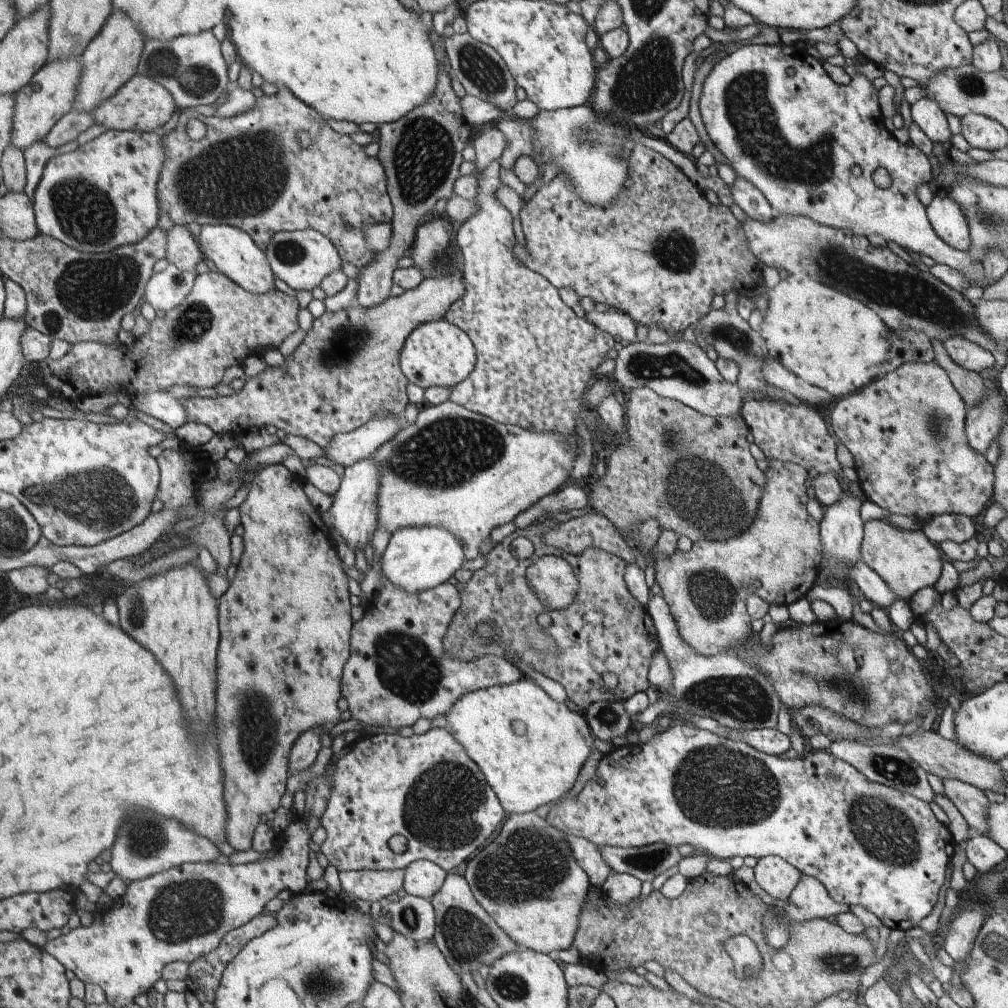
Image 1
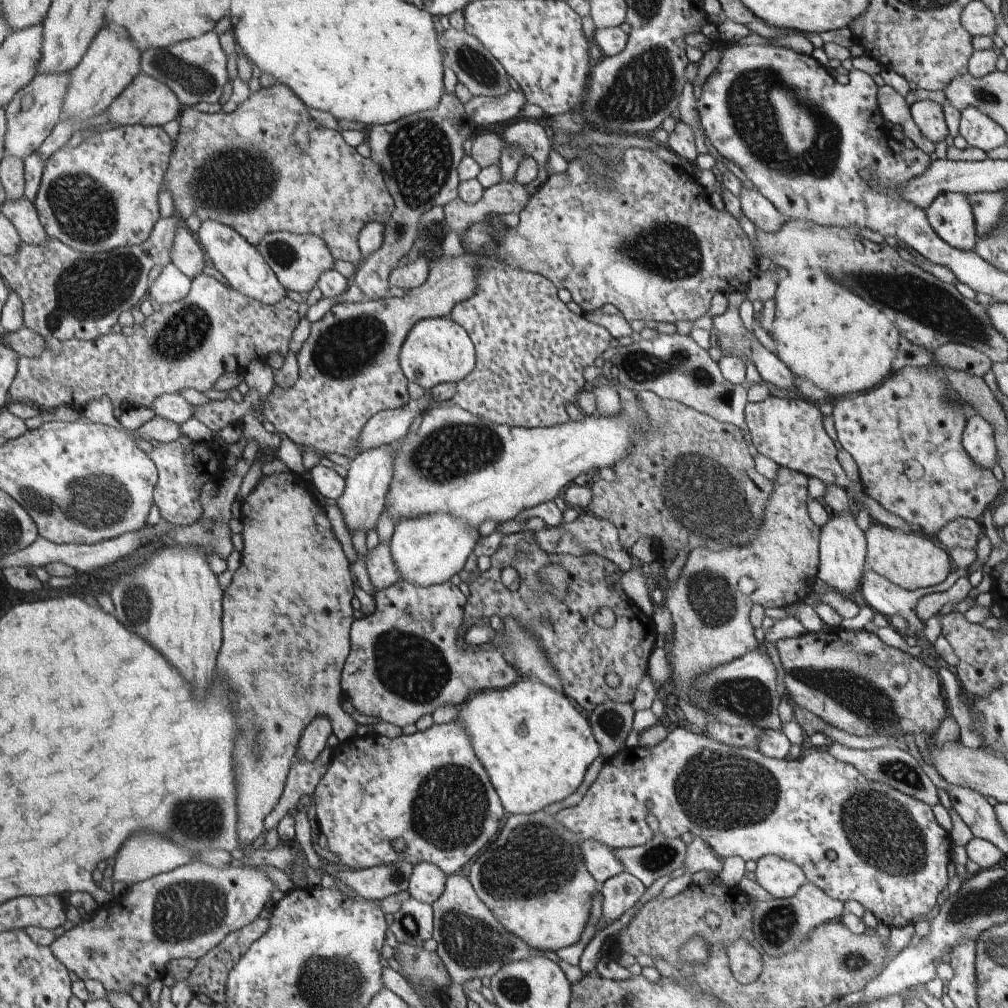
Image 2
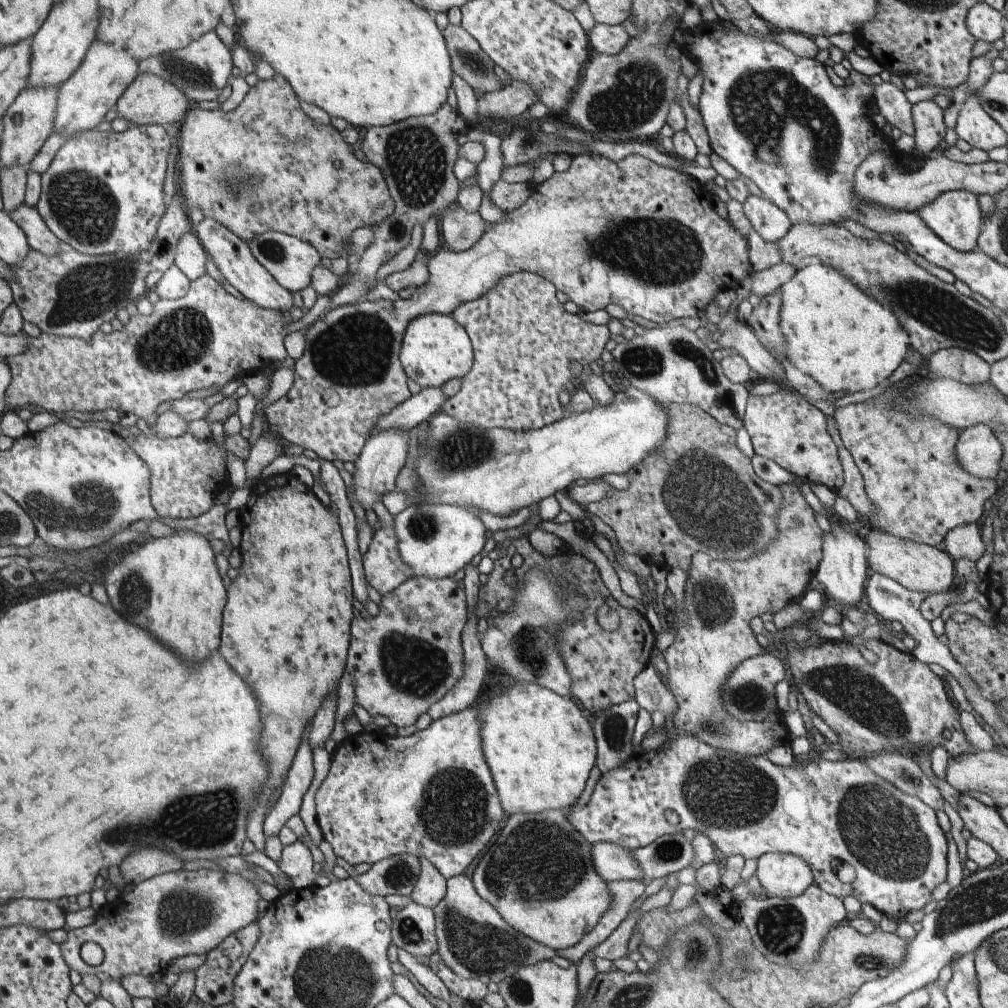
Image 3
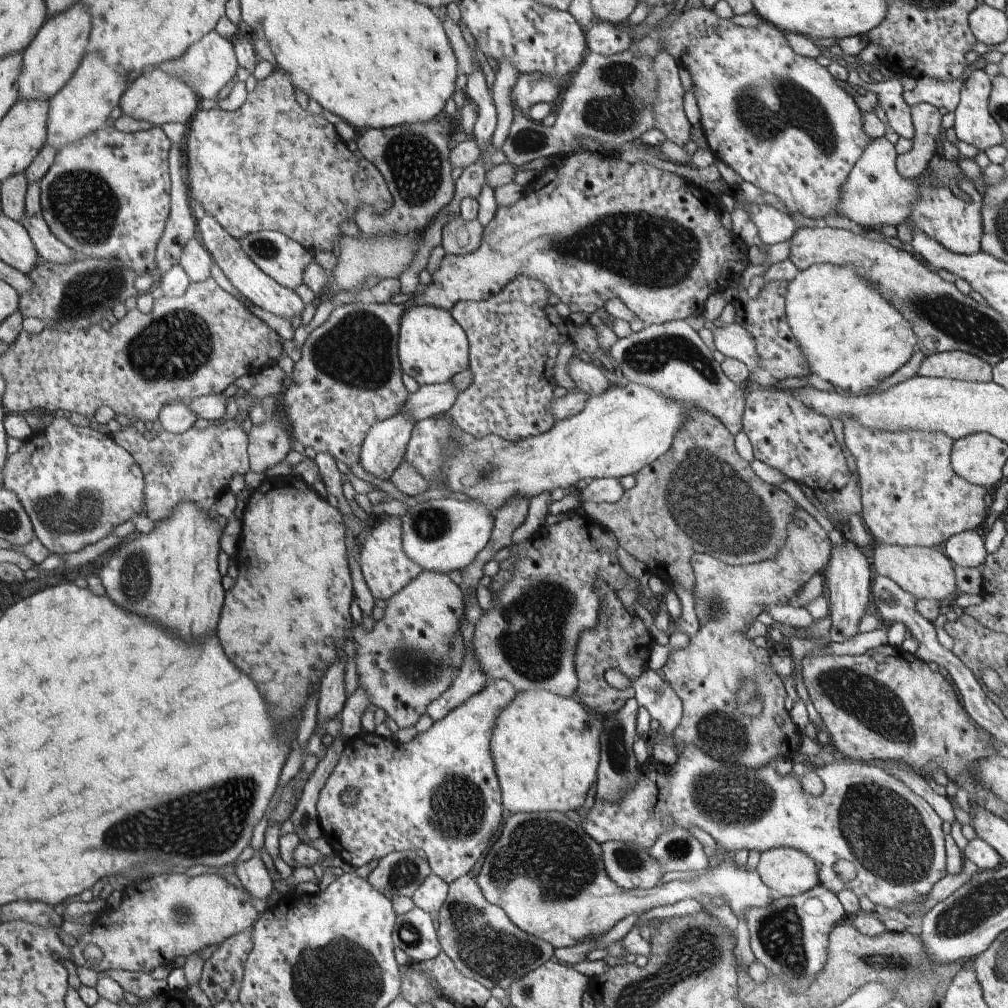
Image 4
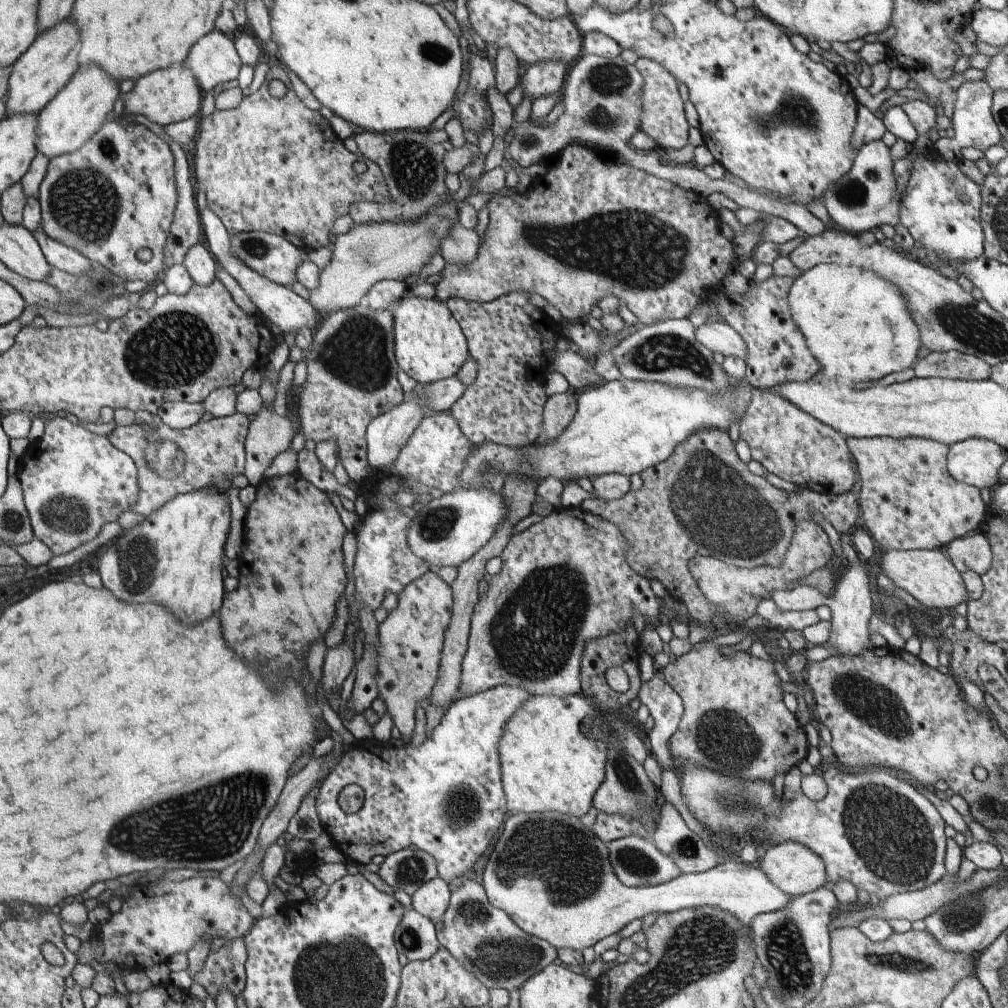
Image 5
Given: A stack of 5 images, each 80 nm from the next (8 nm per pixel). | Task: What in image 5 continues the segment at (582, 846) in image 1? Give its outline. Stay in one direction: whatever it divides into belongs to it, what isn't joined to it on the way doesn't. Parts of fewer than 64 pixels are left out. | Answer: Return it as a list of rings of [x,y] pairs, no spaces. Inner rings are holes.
[[[645,835],[628,836],[618,839],[608,844],[608,852],[610,852],[610,864],[614,868],[616,878],[620,878],[620,882],[628,887],[650,887],[664,884],[678,878],[682,874],[682,870],[676,866],[676,862],[662,854],[656,844]]]

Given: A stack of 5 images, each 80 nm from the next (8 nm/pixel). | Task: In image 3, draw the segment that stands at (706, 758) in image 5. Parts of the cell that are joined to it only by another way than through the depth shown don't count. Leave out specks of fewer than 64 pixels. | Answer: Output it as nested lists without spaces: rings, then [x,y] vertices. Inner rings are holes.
[[[788,482],[781,487],[784,502],[778,512],[776,520],[778,534],[764,550],[756,552],[748,560],[722,560],[711,558],[708,554],[696,552],[691,557],[690,574],[686,580],[686,594],[684,594],[684,610],[686,610],[686,624],[680,626],[676,639],[665,650],[666,684],[670,692],[674,694],[678,702],[678,709],[674,718],[674,727],[679,734],[691,734],[698,741],[728,750],[734,754],[746,756],[766,756],[777,744],[791,744],[790,734],[786,730],[784,717],[781,710],[774,708],[770,718],[766,720],[740,722],[732,716],[732,712],[726,712],[724,700],[722,700],[722,688],[728,676],[742,666],[744,660],[752,656],[766,654],[767,650],[758,644],[756,635],[752,632],[751,622],[754,618],[764,613],[777,614],[792,603],[799,603],[806,594],[806,588],[810,580],[815,576],[820,560],[822,560],[822,544],[824,544],[823,531],[816,520],[815,511],[800,492],[800,486],[794,482]]]

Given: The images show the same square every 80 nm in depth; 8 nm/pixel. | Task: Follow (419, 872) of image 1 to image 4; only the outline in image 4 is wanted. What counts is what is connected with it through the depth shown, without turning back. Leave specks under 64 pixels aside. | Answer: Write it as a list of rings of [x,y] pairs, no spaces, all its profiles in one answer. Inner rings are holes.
[[[432,872],[430,876],[426,878],[425,884],[422,885],[411,898],[412,901],[414,901],[414,905],[420,908],[420,910],[424,910],[426,914],[430,914],[433,922],[436,924],[440,918],[438,912],[440,912],[442,904],[446,902],[448,892],[449,885]]]

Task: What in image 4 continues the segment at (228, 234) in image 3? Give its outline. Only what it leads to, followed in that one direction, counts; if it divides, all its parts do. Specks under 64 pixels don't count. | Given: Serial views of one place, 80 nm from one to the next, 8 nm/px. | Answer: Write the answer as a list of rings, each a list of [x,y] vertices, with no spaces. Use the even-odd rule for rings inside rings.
[[[205,214],[204,218],[199,220],[198,227],[200,228],[198,230],[199,240],[206,248],[206,251],[213,257],[213,263],[222,269],[226,278],[242,292],[246,299],[250,300],[255,306],[276,316],[284,317],[290,320],[290,322],[297,316],[300,316],[302,320],[302,313],[306,304],[302,302],[296,292],[290,290],[289,287],[281,286],[280,283],[270,278],[268,274],[265,274],[265,272],[246,255],[238,239],[233,238],[233,236],[218,223],[218,220],[214,219],[213,215]]]

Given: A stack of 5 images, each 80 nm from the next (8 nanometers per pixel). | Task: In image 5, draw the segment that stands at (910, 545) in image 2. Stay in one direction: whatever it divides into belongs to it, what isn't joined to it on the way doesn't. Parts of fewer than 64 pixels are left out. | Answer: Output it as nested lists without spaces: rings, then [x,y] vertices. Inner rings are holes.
[[[940,549],[886,551],[882,556],[882,565],[879,570],[883,571],[895,586],[902,588],[926,609],[946,608],[946,610],[954,611],[956,606],[969,601],[966,584],[960,572]]]

